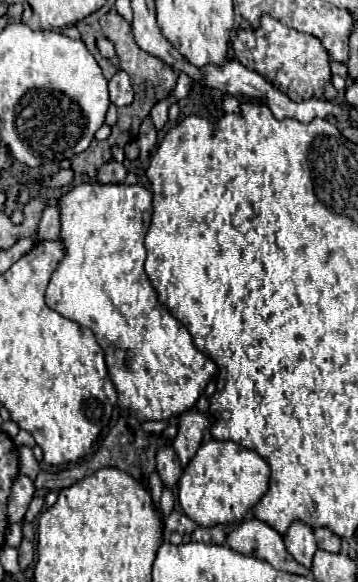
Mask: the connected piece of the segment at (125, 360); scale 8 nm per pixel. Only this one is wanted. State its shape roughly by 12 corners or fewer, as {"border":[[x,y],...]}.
{"border":[[150,190],[60,198],[46,304],[92,328],[120,408],[194,408],[218,366],[144,272]]}

